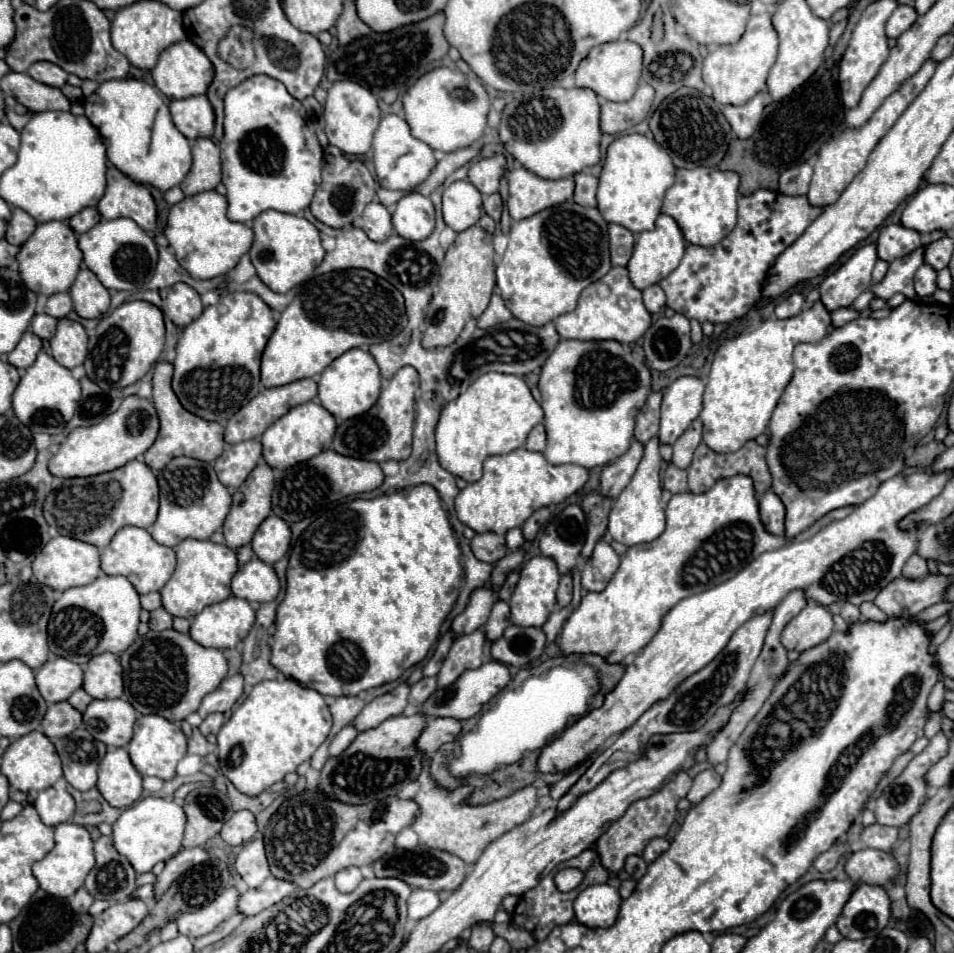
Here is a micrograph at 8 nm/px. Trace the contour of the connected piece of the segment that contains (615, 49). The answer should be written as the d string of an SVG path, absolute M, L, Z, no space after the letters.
M611 41L603 43L599 47L593 47L589 55L579 63L575 71L575 85L593 89L599 97L607 101L627 101L635 93L641 77L641 63L643 63L643 51L637 43L631 41Z

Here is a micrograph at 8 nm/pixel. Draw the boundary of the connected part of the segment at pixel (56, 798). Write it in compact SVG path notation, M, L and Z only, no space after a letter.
M49 787L37 795L33 805L39 811L39 817L43 819L43 823L47 823L49 827L69 821L75 813L75 801L65 789L57 791Z

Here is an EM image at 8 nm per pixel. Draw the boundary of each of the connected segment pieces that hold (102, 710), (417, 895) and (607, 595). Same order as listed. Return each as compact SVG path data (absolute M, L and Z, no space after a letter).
M123 699L91 701L83 713L83 727L101 743L125 747L133 737L135 709Z
M415 889L407 901L409 905L409 919L419 921L423 917L427 917L429 913L433 913L439 907L439 895L437 891L429 891L429 889Z
M735 475L729 479L721 479L709 491L701 495L693 495L689 491L677 493L667 503L665 515L667 515L667 527L663 535L651 543L629 547L629 551L621 559L621 567L613 575L609 585L599 593L589 591L581 599L573 615L565 621L563 631L557 639L557 645L563 657L575 655L575 653L579 655L595 653L595 655L601 655L607 663L621 663L625 657L641 651L653 639L653 635L659 629L659 619L681 599L703 593L711 589L713 585L719 585L731 579L745 565L757 559L763 551L779 549L789 543L785 537L771 535L763 529L759 521L759 507L757 507L757 499L753 491L753 481L747 475Z

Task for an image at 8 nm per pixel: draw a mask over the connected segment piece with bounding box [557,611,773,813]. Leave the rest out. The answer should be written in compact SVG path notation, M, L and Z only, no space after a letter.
M765 611L763 615L755 615L745 625L741 625L733 633L733 637L729 639L729 643L725 645L721 655L717 655L701 671L697 671L691 677L687 677L667 699L663 699L663 701L655 703L651 709L647 709L627 731L623 731L619 735L619 739L611 747L601 751L591 761L587 771L579 777L575 787L571 787L571 791L567 791L557 801L557 811L559 813L567 811L575 803L575 799L579 795L583 795L583 793L591 791L593 787L597 787L611 771L621 769L621 767L629 765L631 761L637 761L639 757L643 757L645 749L647 749L647 739L651 735L659 735L659 733L665 735L665 733L679 733L679 731L697 731L699 727L703 727L707 723L707 719L711 719L711 715L717 713L719 707L735 703L737 695L743 693L743 689L747 685L751 667L753 667L755 659L759 657L759 651L763 649L763 639L767 635L767 627L771 627L771 615L773 615L773 611Z

